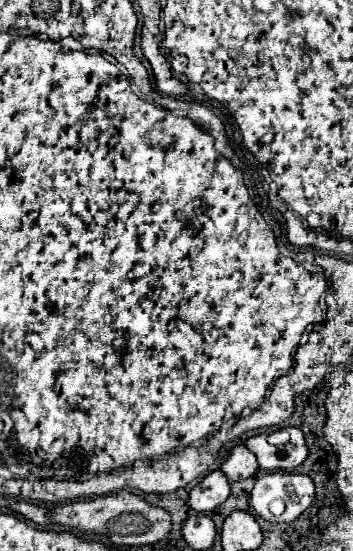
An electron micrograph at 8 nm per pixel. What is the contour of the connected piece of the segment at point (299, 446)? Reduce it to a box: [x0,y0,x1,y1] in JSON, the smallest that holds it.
[245,428,307,470]

